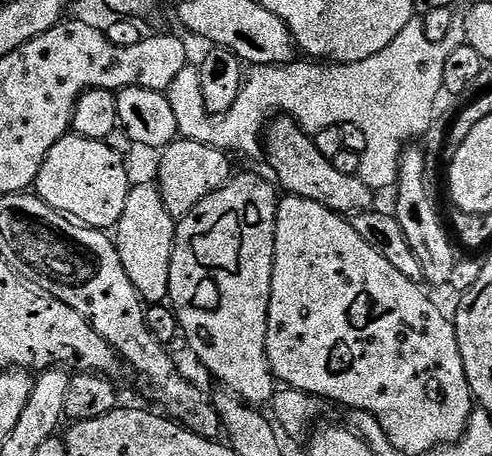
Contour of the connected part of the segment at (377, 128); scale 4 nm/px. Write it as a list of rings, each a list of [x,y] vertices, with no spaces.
[[[422,19],[410,20],[385,46],[373,54],[373,58],[365,58],[361,62],[349,62],[348,64],[333,64],[330,62],[292,62],[290,64],[260,64],[252,67],[246,73],[241,90],[237,94],[237,102],[223,116],[212,116],[205,106],[205,100],[201,98],[199,89],[199,69],[188,66],[173,78],[173,86],[169,86],[165,95],[169,98],[169,106],[173,106],[173,115],[177,118],[177,130],[184,140],[201,142],[214,148],[222,148],[228,153],[240,152],[243,156],[262,157],[265,152],[265,129],[269,121],[276,114],[289,116],[303,127],[303,131],[314,134],[326,128],[337,128],[344,124],[357,126],[357,130],[365,133],[365,150],[361,154],[361,166],[359,176],[369,186],[372,193],[379,194],[386,188],[394,189],[399,182],[399,159],[403,157],[404,148],[408,147],[418,138],[426,137],[429,126],[437,118],[435,103],[443,92],[443,75],[445,74],[445,62],[457,46],[467,42],[465,38],[465,26],[462,19],[455,21],[447,28],[443,41],[430,40],[423,29]]]

